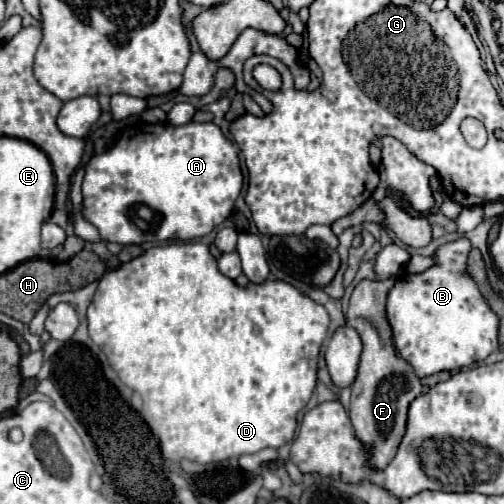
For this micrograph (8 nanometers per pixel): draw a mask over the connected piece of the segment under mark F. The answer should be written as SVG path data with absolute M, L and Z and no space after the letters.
M395 277L363 279L355 285L351 299L349 299L349 307L347 307L347 323L357 329L357 333L361 335L361 341L363 341L359 371L357 371L355 383L351 385L351 423L353 423L353 429L359 437L359 441L371 447L371 453L373 453L371 465L377 467L377 469L387 467L389 461L395 457L397 445L401 443L401 437L405 433L407 407L421 393L421 387L423 387L421 379L415 375L415 369L403 357L397 355L397 349L395 349L395 343L393 343L393 331L391 331L387 315L385 315L385 299L387 299L387 293L393 285L395 285Z

